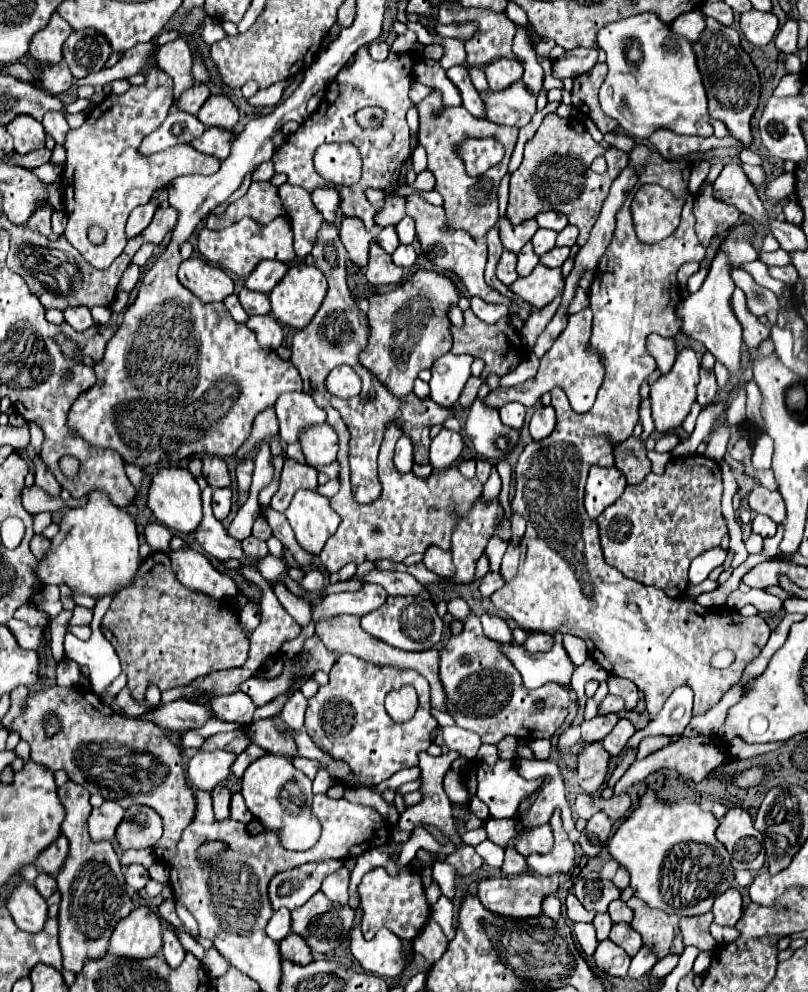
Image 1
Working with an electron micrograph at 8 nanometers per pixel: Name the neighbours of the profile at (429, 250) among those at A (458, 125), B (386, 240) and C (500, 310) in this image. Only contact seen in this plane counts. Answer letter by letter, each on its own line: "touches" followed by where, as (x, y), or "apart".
A: touches (459, 228)
B: apart
C: touches (488, 301)

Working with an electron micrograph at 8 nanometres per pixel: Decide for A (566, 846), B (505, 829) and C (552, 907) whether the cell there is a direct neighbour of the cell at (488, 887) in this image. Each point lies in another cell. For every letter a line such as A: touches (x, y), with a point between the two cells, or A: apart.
A: touches (545, 876)
B: apart
C: touches (542, 903)

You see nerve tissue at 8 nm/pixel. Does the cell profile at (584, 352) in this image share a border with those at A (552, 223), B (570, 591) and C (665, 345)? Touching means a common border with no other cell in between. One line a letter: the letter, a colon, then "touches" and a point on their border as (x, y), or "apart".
A: apart
B: touches (603, 376)
C: apart

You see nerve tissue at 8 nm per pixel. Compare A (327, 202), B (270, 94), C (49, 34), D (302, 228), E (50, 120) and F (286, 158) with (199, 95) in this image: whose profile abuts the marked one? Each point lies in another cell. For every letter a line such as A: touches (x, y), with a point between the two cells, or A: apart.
A: apart
B: apart
C: apart
D: apart
E: apart
F: apart

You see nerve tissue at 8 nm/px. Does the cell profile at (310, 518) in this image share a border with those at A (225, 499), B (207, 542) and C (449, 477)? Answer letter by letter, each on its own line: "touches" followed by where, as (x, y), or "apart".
A: apart
B: apart
C: touches (338, 525)

